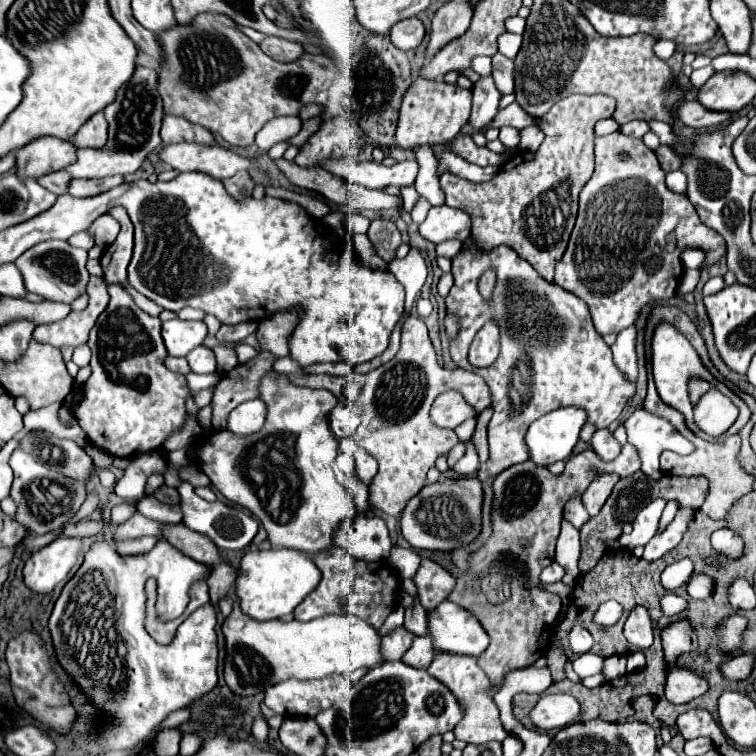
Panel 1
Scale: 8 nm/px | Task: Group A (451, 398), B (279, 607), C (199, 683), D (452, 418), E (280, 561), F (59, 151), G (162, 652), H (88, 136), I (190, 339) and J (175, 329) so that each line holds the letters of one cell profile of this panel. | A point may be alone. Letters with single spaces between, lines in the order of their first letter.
A D
B E
C G
F
H
I J

